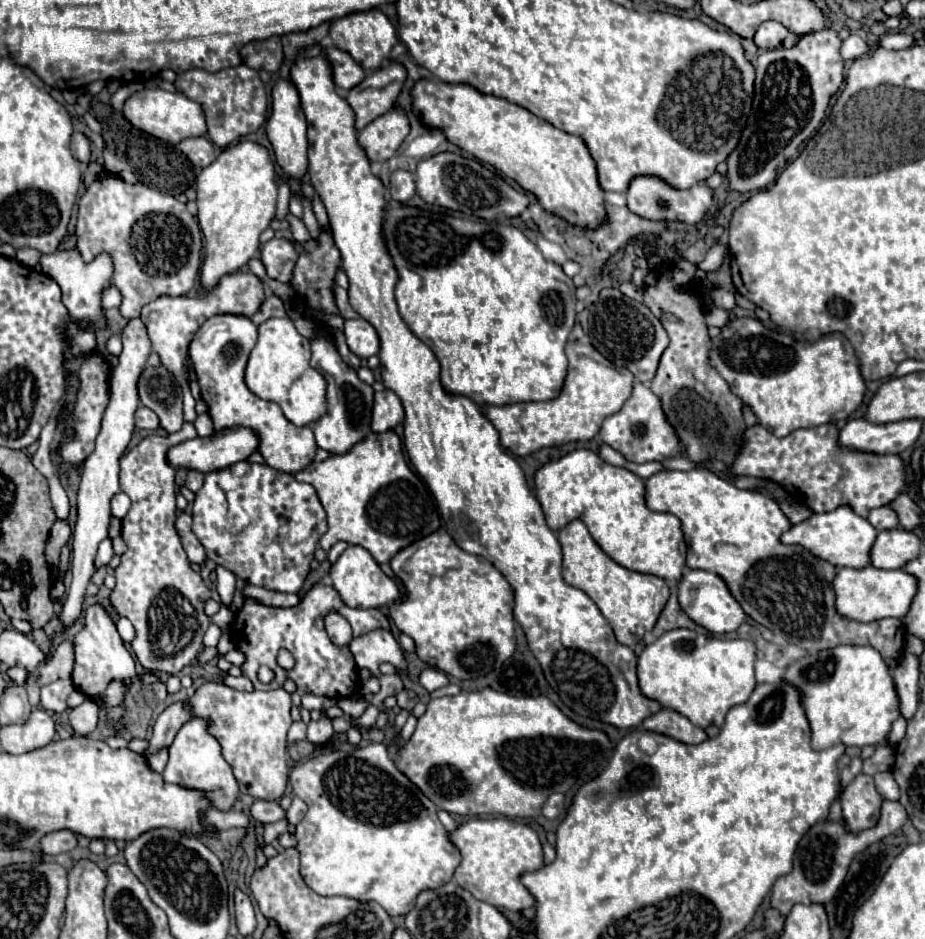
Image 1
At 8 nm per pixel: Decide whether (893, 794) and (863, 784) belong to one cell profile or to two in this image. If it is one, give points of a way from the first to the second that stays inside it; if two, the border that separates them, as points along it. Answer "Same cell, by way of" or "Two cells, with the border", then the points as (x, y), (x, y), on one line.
Two cells, with the border (873, 776), (875, 787), (877, 788), (879, 795), (881, 795), (881, 797), (883, 797), (884, 800)

